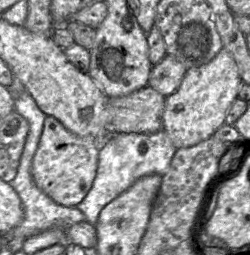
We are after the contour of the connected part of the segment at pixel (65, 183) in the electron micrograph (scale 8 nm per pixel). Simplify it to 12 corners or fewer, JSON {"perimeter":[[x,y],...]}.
{"perimeter":[[46,115],[31,174],[62,206],[95,179],[99,145]]}

